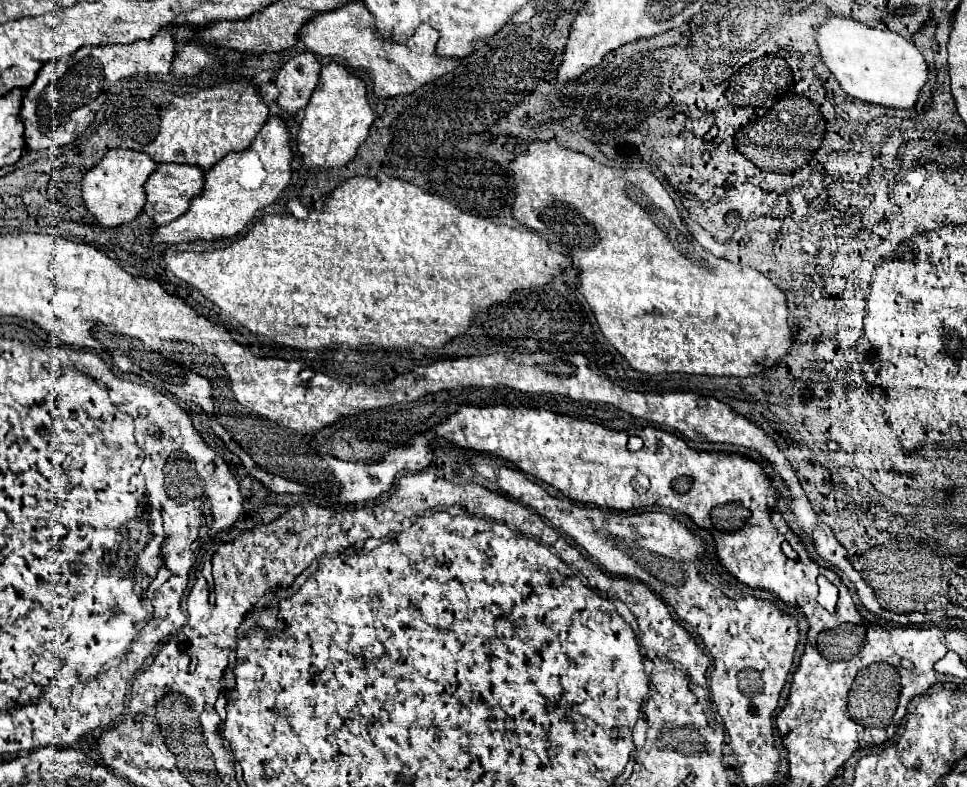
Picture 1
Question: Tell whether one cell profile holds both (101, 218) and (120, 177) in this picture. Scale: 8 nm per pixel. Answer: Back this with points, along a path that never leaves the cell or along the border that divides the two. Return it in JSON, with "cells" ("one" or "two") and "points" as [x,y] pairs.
{"cells":"one","points":[[111,200]]}

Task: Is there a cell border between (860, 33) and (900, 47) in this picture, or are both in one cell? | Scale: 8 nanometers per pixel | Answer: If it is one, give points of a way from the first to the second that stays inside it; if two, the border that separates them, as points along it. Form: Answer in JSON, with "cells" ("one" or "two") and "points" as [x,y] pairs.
{"cells":"one","points":[[878,52]]}

